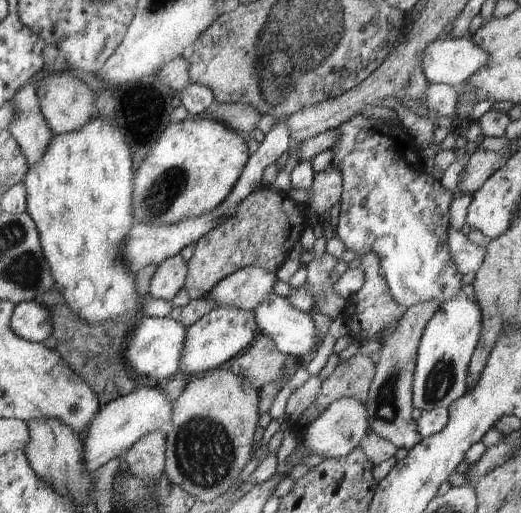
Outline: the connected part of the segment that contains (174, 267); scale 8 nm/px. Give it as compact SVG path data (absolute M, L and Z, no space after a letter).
M180 253L172 258L167 258L156 266L154 276L150 280L148 297L154 300L172 300L185 286L187 272L187 262L182 259Z

